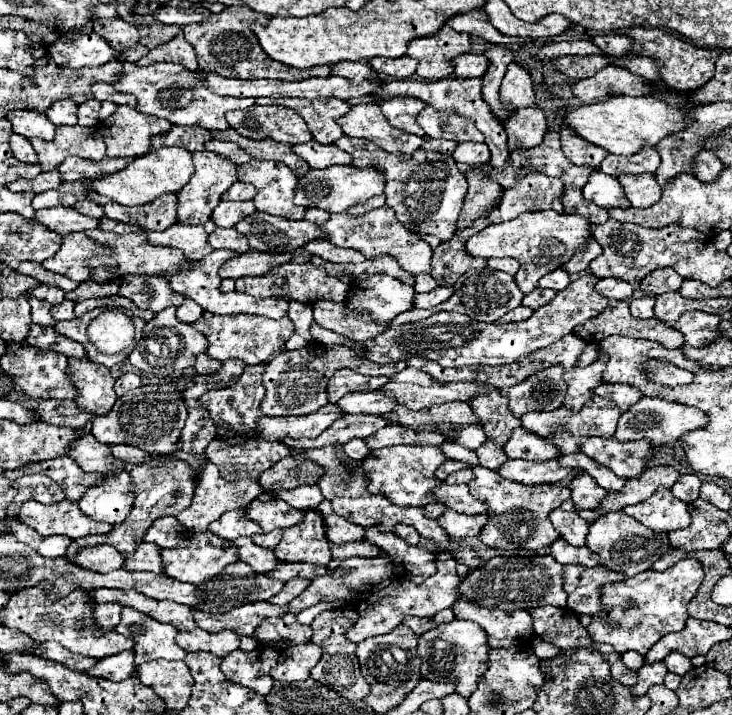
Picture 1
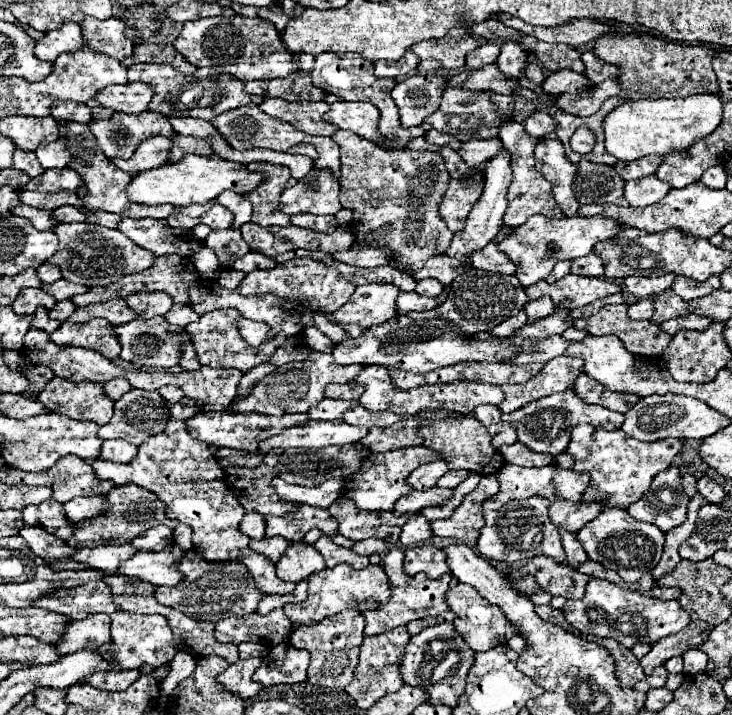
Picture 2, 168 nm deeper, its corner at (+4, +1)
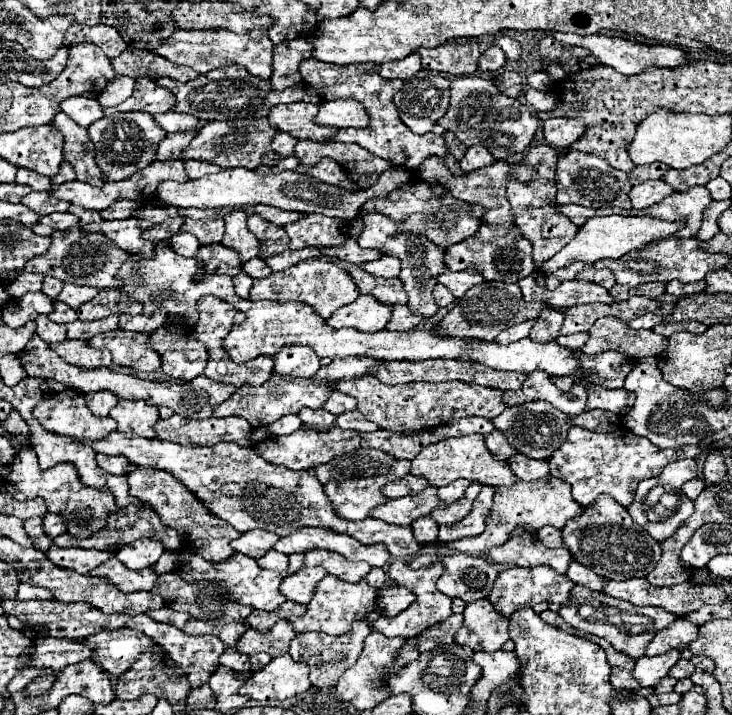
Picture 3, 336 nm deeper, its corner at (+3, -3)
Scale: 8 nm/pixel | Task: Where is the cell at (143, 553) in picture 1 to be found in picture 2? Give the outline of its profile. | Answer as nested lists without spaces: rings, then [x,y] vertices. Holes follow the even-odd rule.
[[[130,543],[124,545],[100,545],[94,549],[78,549],[72,559],[86,563],[94,569],[106,571],[106,573],[116,573],[118,565],[126,561],[130,555],[134,555],[136,549]]]

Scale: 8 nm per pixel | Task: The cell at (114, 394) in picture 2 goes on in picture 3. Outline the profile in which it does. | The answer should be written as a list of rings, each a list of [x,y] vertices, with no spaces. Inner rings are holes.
[[[97,391],[93,395],[85,395],[87,397],[87,405],[93,411],[93,415],[97,417],[107,417],[109,411],[117,405],[117,395],[113,395],[111,391]]]

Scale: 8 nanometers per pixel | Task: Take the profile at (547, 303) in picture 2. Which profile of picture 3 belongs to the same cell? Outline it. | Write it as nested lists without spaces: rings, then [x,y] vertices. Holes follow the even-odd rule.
[[[547,305],[541,309],[543,313],[539,313],[539,317],[535,319],[535,327],[531,329],[529,337],[533,341],[549,341],[549,339],[557,339],[559,337],[559,329],[565,321],[565,315],[557,309],[549,309]]]

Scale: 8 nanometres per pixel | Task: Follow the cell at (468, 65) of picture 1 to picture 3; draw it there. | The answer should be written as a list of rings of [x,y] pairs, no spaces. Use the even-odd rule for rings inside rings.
[[[493,45],[481,53],[481,59],[479,59],[481,71],[497,71],[503,65],[505,65],[505,53],[497,45]]]

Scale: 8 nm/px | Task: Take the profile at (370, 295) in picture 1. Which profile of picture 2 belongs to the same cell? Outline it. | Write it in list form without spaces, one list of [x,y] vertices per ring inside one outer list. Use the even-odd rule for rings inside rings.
[[[372,283],[356,287],[350,301],[332,313],[334,323],[348,325],[356,323],[360,327],[382,325],[396,315],[396,297],[400,289],[388,283]]]

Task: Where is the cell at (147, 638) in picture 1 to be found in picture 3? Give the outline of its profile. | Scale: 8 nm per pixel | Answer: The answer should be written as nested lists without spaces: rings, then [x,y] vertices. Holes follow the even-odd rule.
[[[129,627],[101,629],[97,635],[91,635],[85,641],[91,647],[97,647],[93,659],[113,677],[123,675],[141,653],[159,649],[159,645],[151,637]]]

